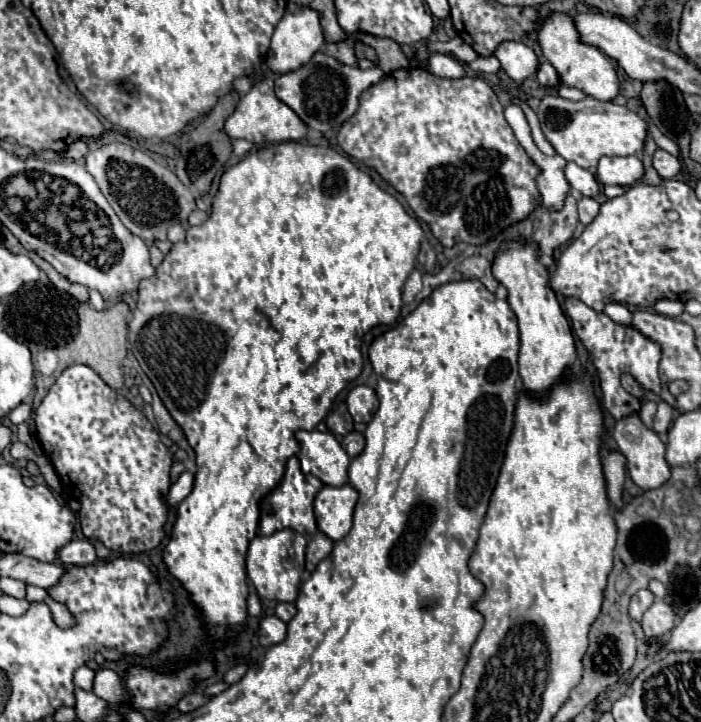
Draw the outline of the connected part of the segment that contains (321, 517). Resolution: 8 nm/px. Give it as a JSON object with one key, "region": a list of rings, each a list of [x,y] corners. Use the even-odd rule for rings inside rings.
{"region":[[[323,486],[321,492],[315,496],[317,528],[325,536],[331,536],[333,542],[343,540],[343,536],[347,536],[347,532],[351,530],[355,504],[357,490],[353,486]]]}

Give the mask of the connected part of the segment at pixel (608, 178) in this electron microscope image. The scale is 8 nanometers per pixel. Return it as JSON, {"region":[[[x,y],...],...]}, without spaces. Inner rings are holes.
{"region":[[[613,156],[601,158],[597,168],[597,178],[601,184],[617,184],[617,186],[633,186],[643,178],[643,162],[637,156]]]}

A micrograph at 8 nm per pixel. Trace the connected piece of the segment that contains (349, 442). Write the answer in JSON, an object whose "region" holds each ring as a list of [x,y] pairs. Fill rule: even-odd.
{"region":[[[349,432],[347,436],[343,436],[341,444],[343,444],[345,452],[353,458],[353,456],[363,452],[363,448],[365,448],[365,436],[361,432]]]}

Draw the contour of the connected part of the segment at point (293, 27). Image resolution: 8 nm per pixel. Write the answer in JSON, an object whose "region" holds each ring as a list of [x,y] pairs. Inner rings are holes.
{"region":[[[289,4],[281,22],[275,26],[275,34],[269,46],[269,62],[265,58],[265,64],[269,64],[269,70],[273,74],[293,72],[295,68],[301,68],[303,64],[307,64],[307,60],[311,60],[311,56],[321,48],[323,42],[325,42],[325,36],[319,24],[319,14],[307,6]]]}

